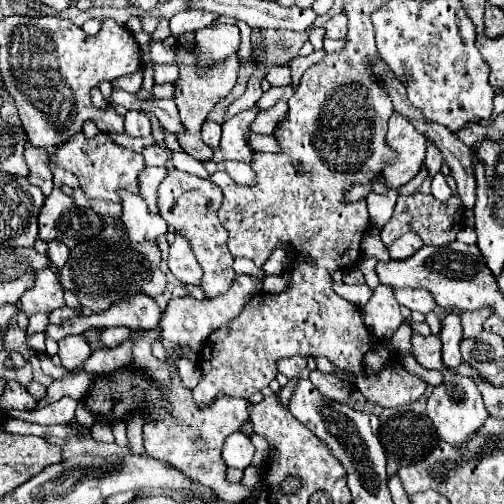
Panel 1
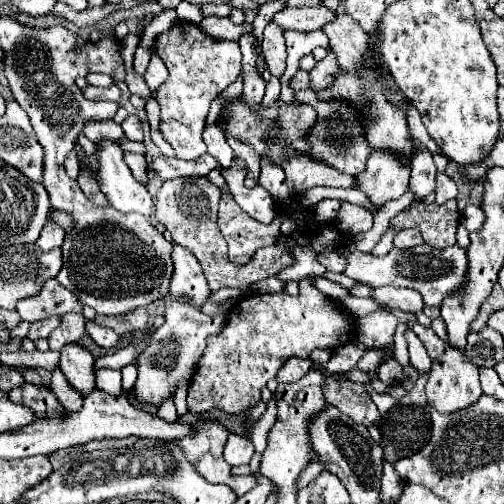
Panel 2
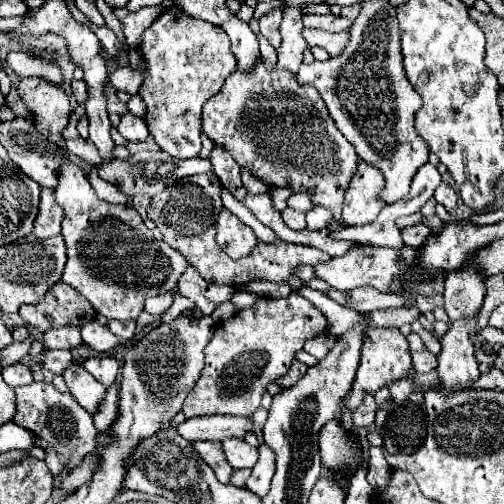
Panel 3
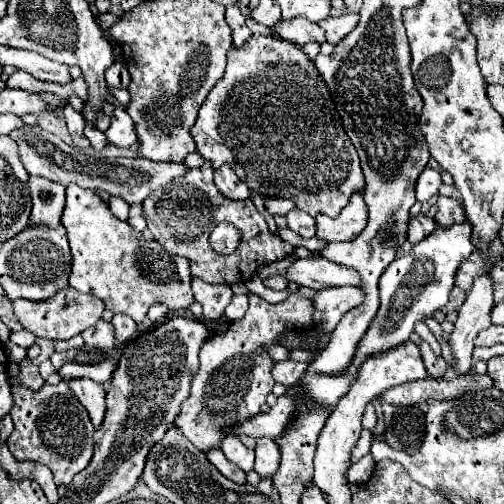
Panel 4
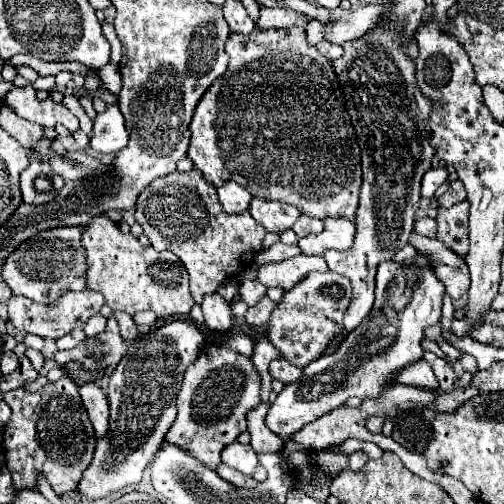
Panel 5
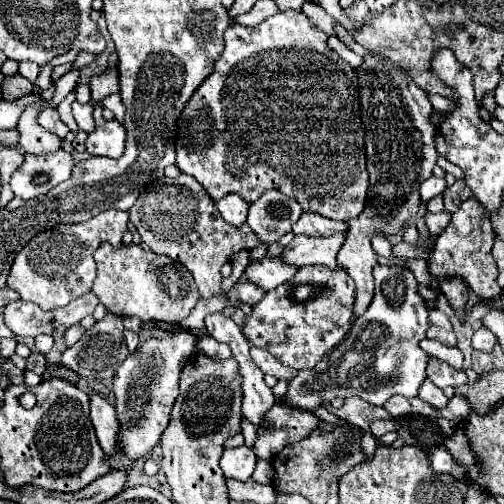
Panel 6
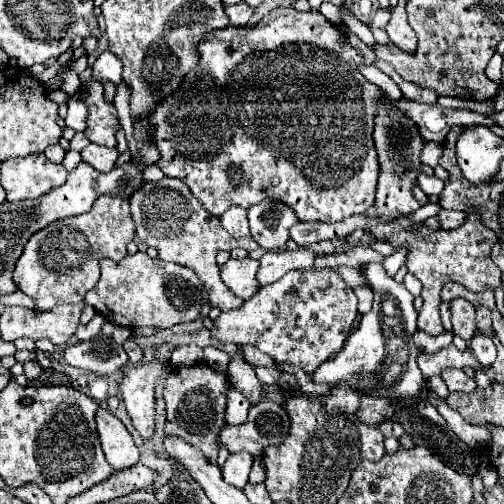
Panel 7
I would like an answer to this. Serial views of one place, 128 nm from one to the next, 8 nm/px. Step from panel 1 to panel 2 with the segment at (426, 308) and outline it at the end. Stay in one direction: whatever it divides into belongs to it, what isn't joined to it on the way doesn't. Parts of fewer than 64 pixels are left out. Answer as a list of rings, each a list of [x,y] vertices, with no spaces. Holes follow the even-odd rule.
[[[382,286],[372,290],[372,300],[376,300],[380,306],[390,310],[402,310],[418,314],[424,308],[422,296],[418,292],[412,292],[408,288],[394,288],[394,286]]]

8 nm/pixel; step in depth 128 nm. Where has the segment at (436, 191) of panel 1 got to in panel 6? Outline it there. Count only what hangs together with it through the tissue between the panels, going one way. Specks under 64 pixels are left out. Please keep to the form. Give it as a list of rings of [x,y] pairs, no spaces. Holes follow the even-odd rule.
[[[476,198],[464,200],[462,206],[458,208],[458,212],[452,216],[452,222],[446,226],[446,230],[436,236],[432,254],[426,260],[428,262],[428,272],[434,278],[430,282],[430,290],[440,288],[444,278],[462,278],[466,282],[466,286],[476,296],[480,296],[484,300],[500,298],[502,288],[496,282],[498,268],[496,268],[496,262],[490,254],[490,248],[496,240],[492,230],[494,228],[488,220],[484,220],[484,208],[480,208],[480,204],[476,204]]]

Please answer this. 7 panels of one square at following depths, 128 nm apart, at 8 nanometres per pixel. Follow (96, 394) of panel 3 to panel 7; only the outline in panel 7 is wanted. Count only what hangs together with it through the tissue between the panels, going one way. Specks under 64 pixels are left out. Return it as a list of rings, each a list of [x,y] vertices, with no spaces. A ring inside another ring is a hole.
[[[100,408],[96,414],[96,422],[102,450],[114,470],[124,470],[140,462],[140,450],[136,448],[124,424],[112,412]]]

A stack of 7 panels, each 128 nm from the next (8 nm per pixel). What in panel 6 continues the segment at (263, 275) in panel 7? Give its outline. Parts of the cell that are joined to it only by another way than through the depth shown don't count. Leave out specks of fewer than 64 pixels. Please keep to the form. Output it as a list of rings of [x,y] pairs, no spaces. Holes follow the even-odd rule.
[[[334,234],[328,238],[312,238],[312,236],[294,236],[294,240],[282,250],[278,256],[286,264],[306,266],[306,264],[324,264],[328,268],[336,268],[336,254],[344,242],[346,234]]]

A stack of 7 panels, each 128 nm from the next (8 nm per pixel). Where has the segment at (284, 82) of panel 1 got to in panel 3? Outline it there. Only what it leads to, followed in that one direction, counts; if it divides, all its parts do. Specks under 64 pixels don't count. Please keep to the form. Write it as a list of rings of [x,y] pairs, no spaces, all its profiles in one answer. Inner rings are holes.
[[[278,8],[270,10],[268,14],[264,14],[260,18],[260,32],[272,42],[274,48],[278,48],[278,44],[280,44],[280,32],[278,32],[280,20],[282,20],[282,12]]]

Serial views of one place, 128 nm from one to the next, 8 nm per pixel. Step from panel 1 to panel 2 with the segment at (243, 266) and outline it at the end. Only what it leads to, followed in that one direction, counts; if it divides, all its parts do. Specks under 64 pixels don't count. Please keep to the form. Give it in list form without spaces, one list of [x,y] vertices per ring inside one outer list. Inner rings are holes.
[[[300,246],[292,254],[296,256],[296,264],[292,264],[290,268],[286,268],[286,270],[282,270],[278,274],[278,278],[282,278],[284,282],[288,282],[288,280],[302,280],[306,276],[320,276],[320,274],[324,274],[326,268],[316,260],[316,252],[310,250],[308,246]]]

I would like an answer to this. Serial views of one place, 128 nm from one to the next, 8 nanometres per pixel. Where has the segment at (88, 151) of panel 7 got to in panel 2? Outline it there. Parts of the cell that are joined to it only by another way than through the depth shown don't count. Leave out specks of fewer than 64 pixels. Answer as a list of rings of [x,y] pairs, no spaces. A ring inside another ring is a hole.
[[[128,116],[122,122],[122,130],[124,130],[126,138],[130,138],[130,140],[136,140],[136,142],[144,140],[144,128],[142,128],[142,122],[138,116]]]

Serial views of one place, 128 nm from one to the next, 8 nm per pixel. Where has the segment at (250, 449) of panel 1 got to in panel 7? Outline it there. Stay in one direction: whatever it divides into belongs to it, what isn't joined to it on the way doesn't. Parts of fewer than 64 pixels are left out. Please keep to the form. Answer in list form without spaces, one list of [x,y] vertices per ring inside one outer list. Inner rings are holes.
[[[238,452],[238,454],[230,454],[222,474],[224,480],[236,488],[244,488],[248,484],[248,474],[252,468],[252,456],[248,456],[248,452]]]

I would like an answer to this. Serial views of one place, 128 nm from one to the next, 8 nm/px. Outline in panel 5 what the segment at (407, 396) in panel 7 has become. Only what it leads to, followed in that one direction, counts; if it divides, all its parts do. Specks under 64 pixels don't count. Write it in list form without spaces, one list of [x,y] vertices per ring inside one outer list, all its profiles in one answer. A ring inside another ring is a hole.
[[[416,254],[406,262],[382,262],[376,272],[376,300],[372,312],[362,320],[362,324],[348,332],[334,354],[324,354],[312,364],[308,364],[300,380],[286,384],[278,398],[270,404],[266,422],[272,432],[286,440],[286,450],[282,452],[290,470],[300,470],[308,464],[308,450],[294,444],[290,436],[304,424],[320,418],[322,414],[344,406],[352,396],[378,398],[384,388],[394,384],[394,378],[406,366],[418,362],[424,354],[420,342],[424,338],[424,328],[440,322],[444,284],[436,280],[426,256]]]

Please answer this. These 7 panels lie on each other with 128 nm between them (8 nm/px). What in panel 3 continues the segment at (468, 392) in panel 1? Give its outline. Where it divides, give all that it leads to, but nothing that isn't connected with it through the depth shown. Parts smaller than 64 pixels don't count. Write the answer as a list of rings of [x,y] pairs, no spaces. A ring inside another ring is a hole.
[[[476,316],[456,320],[442,336],[442,350],[438,354],[440,384],[450,390],[462,390],[470,380],[478,380],[478,362],[474,358],[472,336],[480,330]]]

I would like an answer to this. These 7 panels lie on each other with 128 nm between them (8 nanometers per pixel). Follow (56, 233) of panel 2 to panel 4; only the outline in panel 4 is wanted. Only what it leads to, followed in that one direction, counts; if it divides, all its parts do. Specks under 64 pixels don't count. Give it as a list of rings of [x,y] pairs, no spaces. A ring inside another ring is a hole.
[[[30,176],[28,188],[32,198],[32,222],[48,228],[58,228],[66,200],[64,184],[44,180],[42,176]]]

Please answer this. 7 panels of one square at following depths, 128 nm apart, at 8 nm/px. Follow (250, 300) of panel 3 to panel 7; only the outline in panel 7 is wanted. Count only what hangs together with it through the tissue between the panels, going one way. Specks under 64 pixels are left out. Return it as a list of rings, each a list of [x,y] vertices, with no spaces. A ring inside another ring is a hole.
[[[228,258],[226,264],[218,264],[220,278],[224,284],[242,300],[248,300],[254,292],[258,292],[256,272],[258,272],[258,260],[252,258]]]

